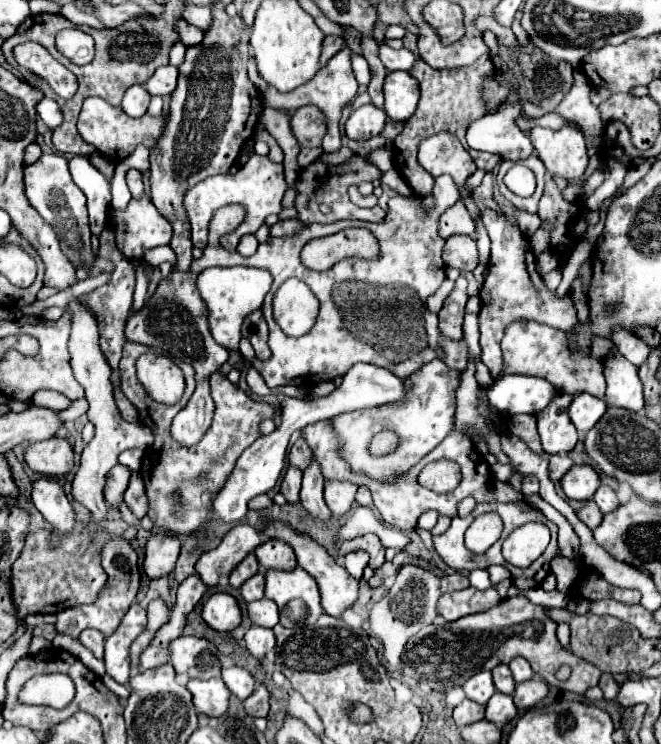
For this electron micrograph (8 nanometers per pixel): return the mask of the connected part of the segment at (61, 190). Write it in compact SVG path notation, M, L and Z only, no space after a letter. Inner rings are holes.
M42 156L34 164L24 166L24 194L30 202L30 206L44 218L46 224L50 224L60 240L60 248L66 254L66 258L76 264L84 260L86 264L76 268L78 280L84 280L90 276L90 268L94 266L96 256L92 254L92 234L88 228L88 212L84 204L84 194L76 184L72 182L68 160L64 156Z

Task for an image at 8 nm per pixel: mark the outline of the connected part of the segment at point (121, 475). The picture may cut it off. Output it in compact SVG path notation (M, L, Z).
M114 466L108 472L104 496L114 508L118 508L122 504L122 496L124 496L124 490L128 488L128 480L130 480L130 470L126 466Z

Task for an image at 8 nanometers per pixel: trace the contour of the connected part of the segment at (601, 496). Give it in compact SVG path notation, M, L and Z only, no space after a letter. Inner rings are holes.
M600 486L600 488L596 490L596 494L594 494L594 502L598 504L598 508L600 508L604 514L616 510L618 504L620 504L616 492L614 492L610 486Z

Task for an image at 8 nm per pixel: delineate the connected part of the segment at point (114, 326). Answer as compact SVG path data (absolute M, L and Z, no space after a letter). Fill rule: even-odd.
M106 228L102 234L100 234L100 248L98 248L98 256L104 256L108 260L112 260L114 264L114 274L112 274L112 280L108 284L104 284L102 288L86 294L86 302L88 306L96 312L98 316L98 322L100 322L100 348L108 360L108 364L112 368L118 368L118 362L120 362L120 352L122 352L122 346L124 346L124 326L126 326L126 320L130 316L130 308L132 308L132 294L134 294L134 284L136 284L136 270L134 266L120 256L120 250L116 248L116 242L114 242L114 236L112 236L112 228Z

